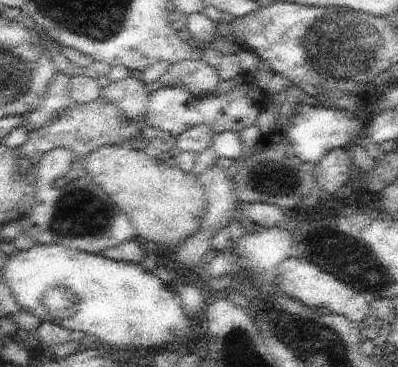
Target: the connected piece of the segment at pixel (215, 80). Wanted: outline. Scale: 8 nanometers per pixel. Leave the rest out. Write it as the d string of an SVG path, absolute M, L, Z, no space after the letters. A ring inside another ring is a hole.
M182 60L170 65L168 71L150 86L151 91L166 86L188 88L196 98L204 98L206 94L214 94L220 88L220 74L204 60Z

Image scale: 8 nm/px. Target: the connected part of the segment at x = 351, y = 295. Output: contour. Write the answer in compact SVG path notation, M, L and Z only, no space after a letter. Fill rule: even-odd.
M290 256L286 258L276 272L276 286L280 286L280 290L284 290L288 296L296 298L298 302L304 302L310 308L326 308L328 312L346 316L350 322L358 324L368 318L372 314L370 297L363 292L358 292L356 288L352 288L350 284L342 282L340 278L329 274L326 270L322 270L318 264L310 262L308 258L296 258Z

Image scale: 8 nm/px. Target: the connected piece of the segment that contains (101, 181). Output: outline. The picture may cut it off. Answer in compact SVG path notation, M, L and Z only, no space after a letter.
M106 144L92 150L84 158L87 177L96 182L112 198L112 202L130 218L137 237L144 245L155 244L178 247L186 238L198 232L202 218L206 216L206 192L198 175L183 172L179 167L169 166L150 151L134 150L123 145Z

